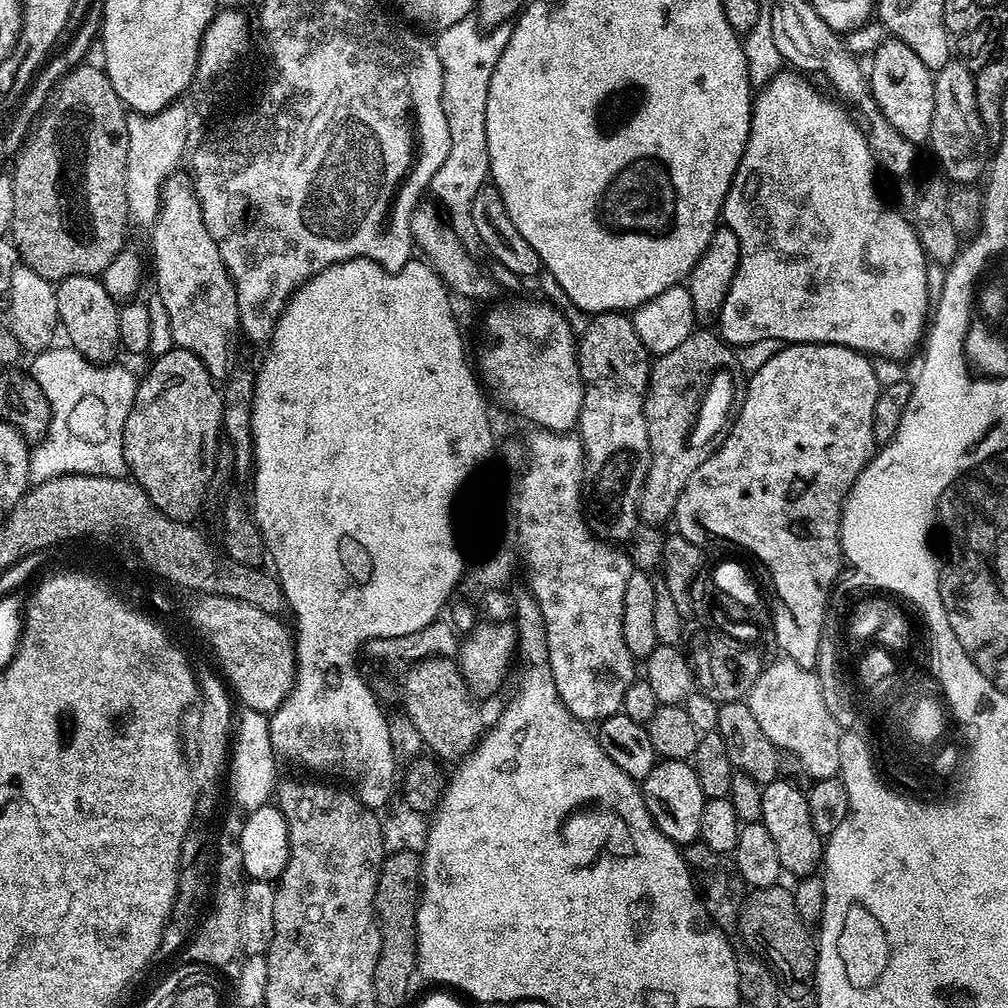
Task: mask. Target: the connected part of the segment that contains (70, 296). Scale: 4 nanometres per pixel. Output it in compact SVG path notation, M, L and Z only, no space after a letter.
M71 276L55 285L57 314L62 332L68 335L67 343L81 352L85 360L94 364L107 365L108 360L120 348L118 318L120 309L117 301L106 290L103 279L94 276Z

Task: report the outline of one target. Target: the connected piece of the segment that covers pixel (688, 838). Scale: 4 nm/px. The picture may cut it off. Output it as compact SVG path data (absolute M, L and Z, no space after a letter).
M661 759L642 782L644 805L658 826L658 830L673 844L687 846L699 837L702 806L705 797L698 786L696 769L687 760Z

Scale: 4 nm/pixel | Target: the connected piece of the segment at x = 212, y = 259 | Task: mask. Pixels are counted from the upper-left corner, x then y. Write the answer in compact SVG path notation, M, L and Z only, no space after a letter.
M174 172L162 188L162 205L151 229L157 294L162 298L171 322L175 345L190 350L208 368L215 380L224 380L231 373L232 344L230 338L239 333L239 308L236 286L224 264L219 241L206 223L200 199L187 173Z

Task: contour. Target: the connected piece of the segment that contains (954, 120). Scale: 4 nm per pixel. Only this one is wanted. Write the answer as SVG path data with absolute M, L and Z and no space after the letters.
M950 62L935 73L934 79L934 118L930 122L927 143L932 144L932 152L940 162L939 171L953 185L975 185L976 179L985 175L990 164L990 136L978 114L976 80L963 62Z

